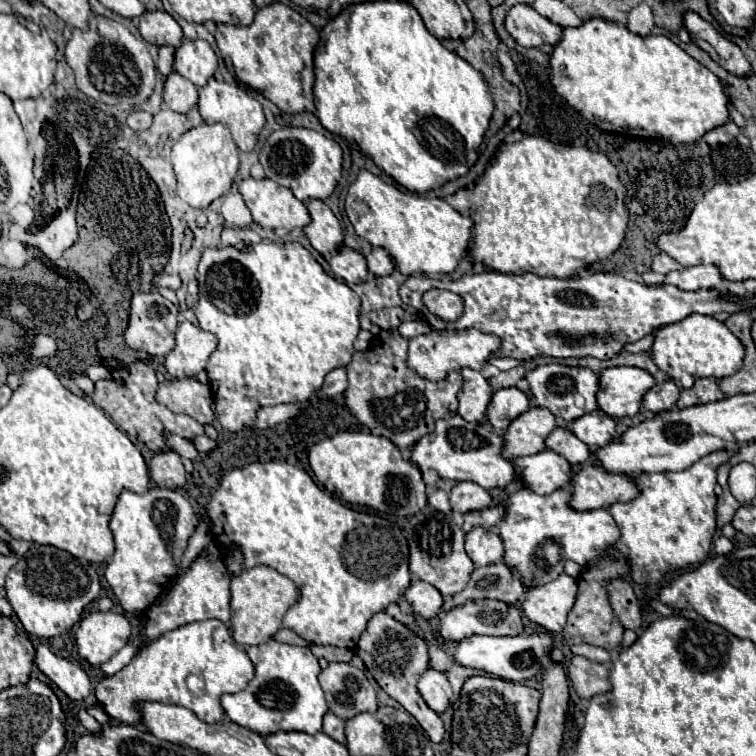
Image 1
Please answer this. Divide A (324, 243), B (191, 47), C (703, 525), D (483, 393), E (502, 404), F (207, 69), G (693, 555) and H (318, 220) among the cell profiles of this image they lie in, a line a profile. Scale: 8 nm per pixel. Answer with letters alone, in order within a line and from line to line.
A H
B F
C G
D
E

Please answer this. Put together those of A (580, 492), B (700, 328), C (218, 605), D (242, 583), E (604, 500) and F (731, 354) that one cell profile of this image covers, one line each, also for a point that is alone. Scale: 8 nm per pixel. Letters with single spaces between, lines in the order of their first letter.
A E
B F
C
D

